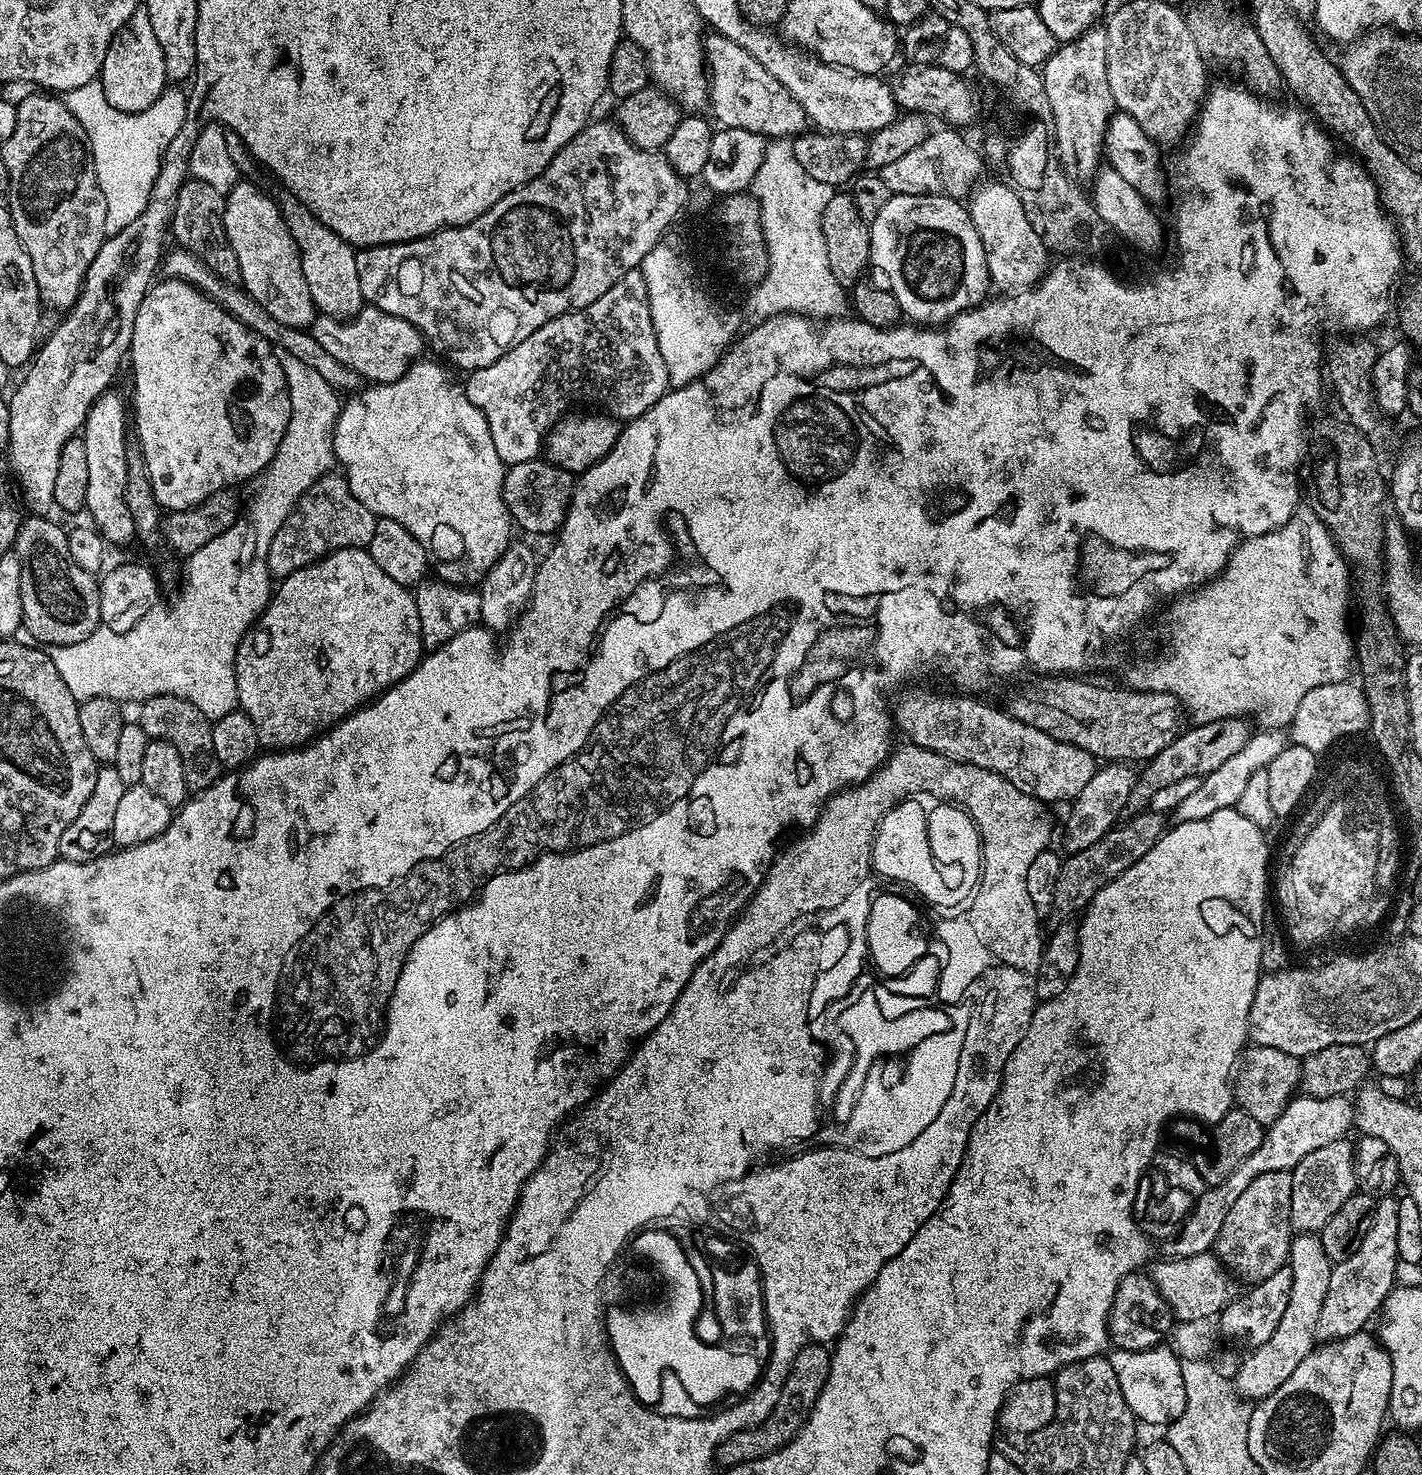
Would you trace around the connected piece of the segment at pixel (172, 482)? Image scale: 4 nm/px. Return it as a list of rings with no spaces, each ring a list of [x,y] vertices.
[[[164,278],[161,281],[161,284],[156,282],[151,285],[145,297],[142,298],[141,305],[138,306],[137,317],[134,320],[130,349],[133,384],[130,408],[134,413],[134,436],[136,428],[136,436],[140,439],[138,447],[148,467],[148,477],[150,486],[154,490],[154,498],[160,504],[161,509],[171,513],[196,507],[203,500],[210,499],[216,491],[222,491],[225,488],[235,489],[243,480],[250,479],[251,481],[259,477],[270,461],[276,457],[278,446],[286,434],[286,426],[290,422],[290,394],[286,386],[286,374],[282,374],[282,366],[278,362],[273,345],[242,322],[238,322],[238,318],[230,315],[224,307],[210,299],[199,288],[187,284],[184,280]]]

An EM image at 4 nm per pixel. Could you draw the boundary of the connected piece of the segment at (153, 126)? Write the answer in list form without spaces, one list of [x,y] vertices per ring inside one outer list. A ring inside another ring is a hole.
[[[99,79],[63,93],[64,104],[83,126],[88,136],[88,147],[92,149],[96,184],[106,202],[105,237],[118,234],[145,210],[158,176],[163,151],[186,118],[188,96],[185,89],[183,92],[180,88],[183,87],[165,87],[164,93],[141,112],[123,112],[110,106]]]

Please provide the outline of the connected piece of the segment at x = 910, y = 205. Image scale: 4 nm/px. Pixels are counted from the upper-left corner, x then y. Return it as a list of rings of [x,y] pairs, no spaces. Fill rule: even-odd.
[[[893,196],[890,202],[870,221],[870,264],[885,276],[886,287],[897,299],[901,313],[920,326],[943,326],[959,312],[976,308],[989,299],[990,281],[986,266],[986,250],[978,230],[968,217],[961,201],[945,196]]]

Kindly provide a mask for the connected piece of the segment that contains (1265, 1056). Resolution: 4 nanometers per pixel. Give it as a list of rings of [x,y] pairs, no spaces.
[[[1252,1044],[1245,1047],[1234,1073],[1234,1100],[1254,1122],[1267,1126],[1284,1113],[1301,1084],[1302,1064],[1297,1057],[1274,1050],[1274,1046]]]

